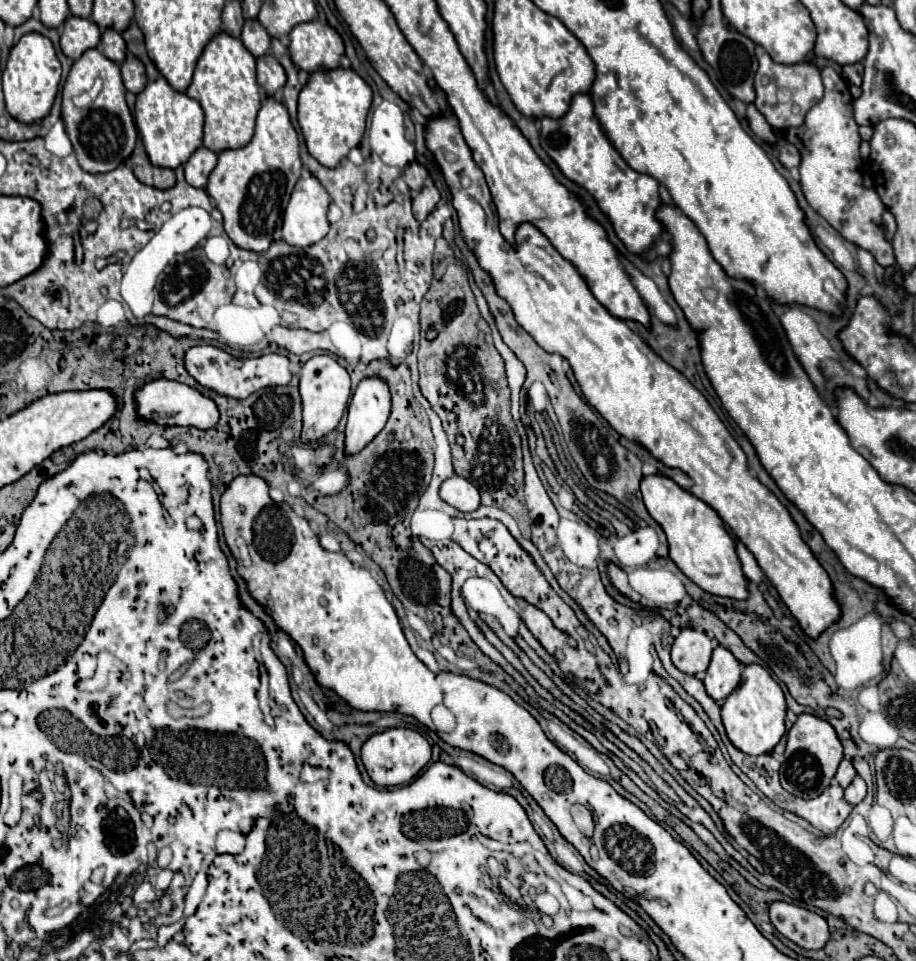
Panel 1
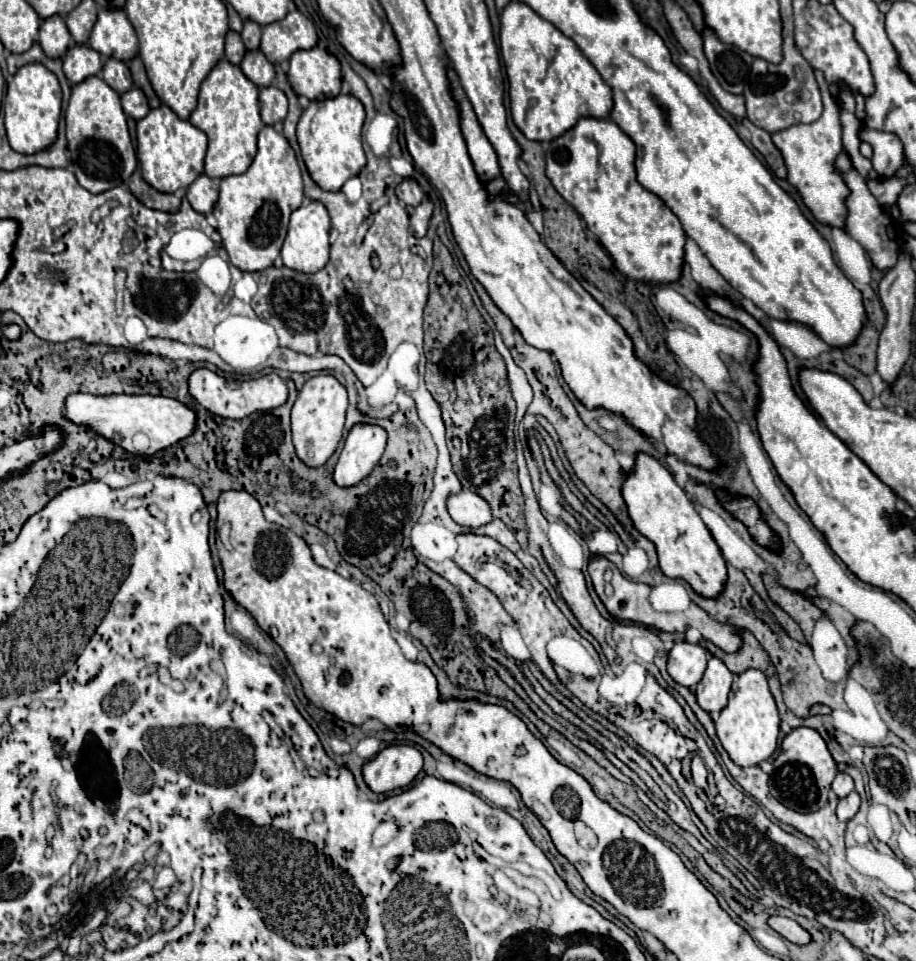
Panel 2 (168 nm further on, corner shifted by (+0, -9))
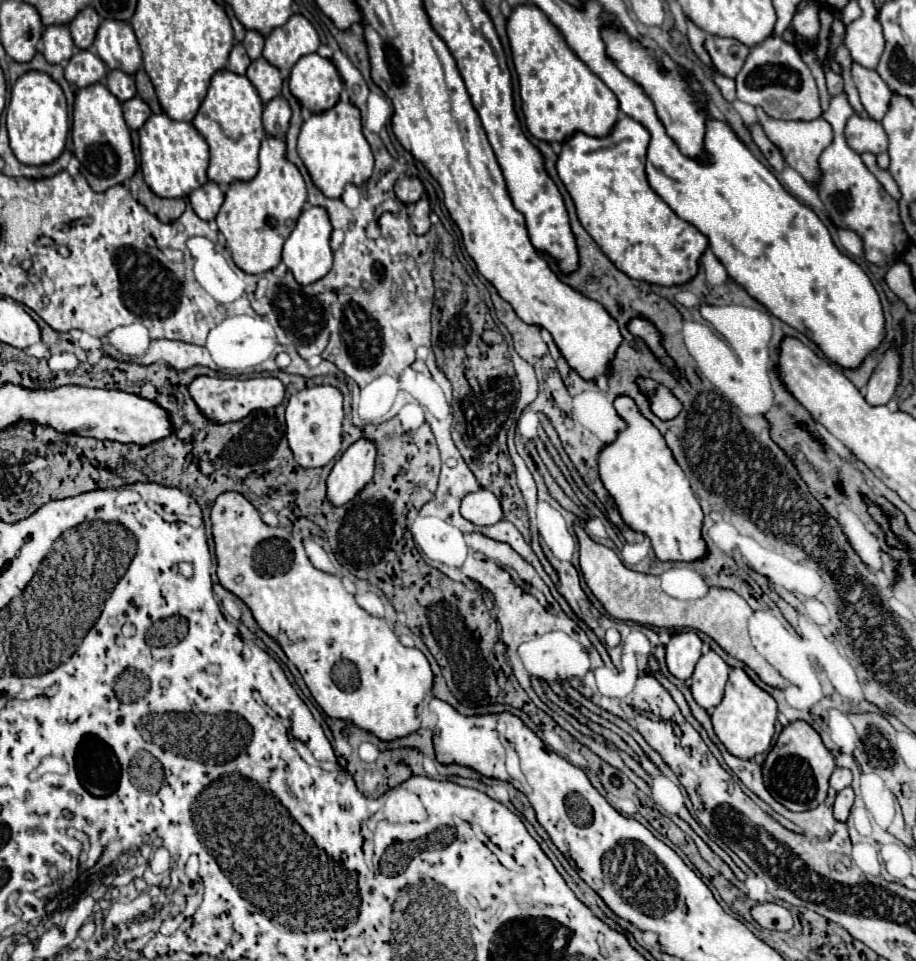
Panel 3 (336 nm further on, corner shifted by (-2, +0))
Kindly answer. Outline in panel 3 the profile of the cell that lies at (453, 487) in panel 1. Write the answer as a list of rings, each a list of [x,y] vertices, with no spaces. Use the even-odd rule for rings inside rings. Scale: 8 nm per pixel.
[[[480,489],[462,499],[462,517],[474,525],[494,525],[502,519],[502,507],[494,493]]]

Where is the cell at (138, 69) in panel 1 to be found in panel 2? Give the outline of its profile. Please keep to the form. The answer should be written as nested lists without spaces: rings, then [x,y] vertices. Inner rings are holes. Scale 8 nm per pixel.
[[[136,86],[122,94],[122,108],[124,108],[126,116],[132,116],[134,120],[144,118],[144,114],[148,114],[148,110],[150,110],[144,92],[140,88],[136,88]]]

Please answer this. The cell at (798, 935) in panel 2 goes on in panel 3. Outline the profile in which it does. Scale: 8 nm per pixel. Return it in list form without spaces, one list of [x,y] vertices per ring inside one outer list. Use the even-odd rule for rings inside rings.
[[[764,903],[764,905],[754,905],[750,909],[754,921],[764,927],[764,929],[776,929],[776,931],[788,931],[792,929],[792,915],[786,907],[776,905],[776,903]]]

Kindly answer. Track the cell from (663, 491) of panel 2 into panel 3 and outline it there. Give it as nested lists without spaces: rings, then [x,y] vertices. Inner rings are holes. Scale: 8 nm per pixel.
[[[616,397],[614,409],[626,423],[616,439],[598,453],[598,473],[606,491],[612,495],[622,521],[652,541],[652,549],[660,561],[696,561],[706,555],[706,543],[700,535],[702,509],[694,497],[688,477],[680,469],[674,453],[666,445],[662,433],[642,417],[632,397]]]

